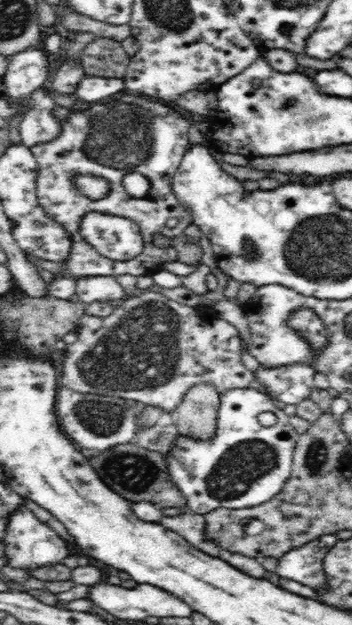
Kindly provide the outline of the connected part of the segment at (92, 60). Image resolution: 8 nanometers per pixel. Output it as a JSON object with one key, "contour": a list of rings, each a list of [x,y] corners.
{"contour":[[[98,37],[85,46],[81,61],[87,75],[123,79],[130,57],[121,42]]]}

